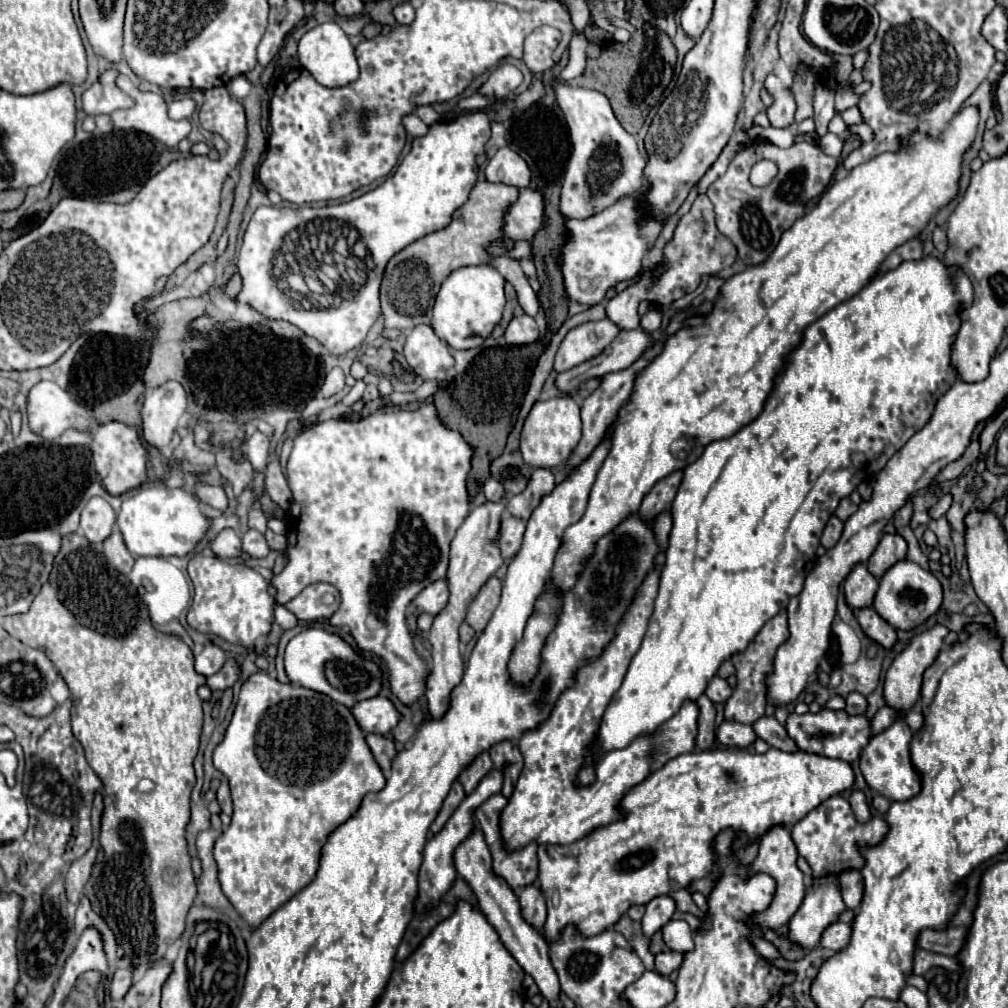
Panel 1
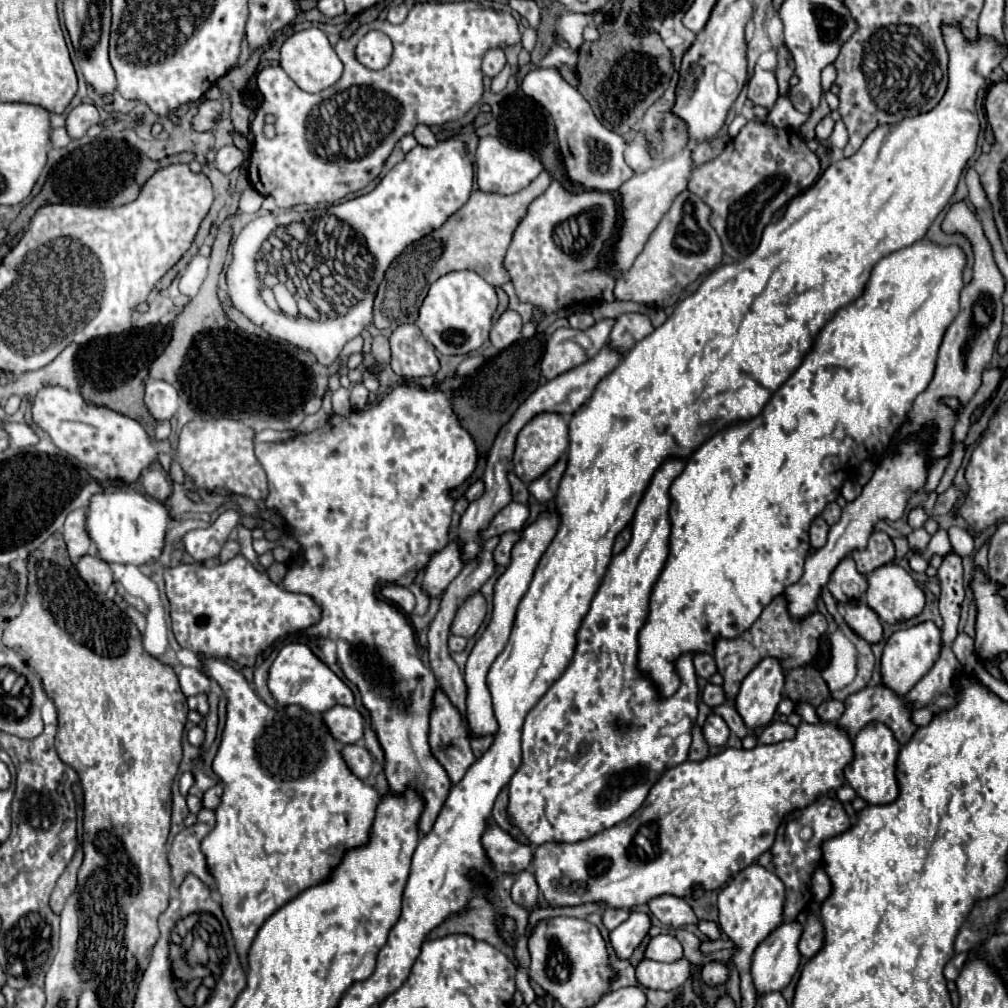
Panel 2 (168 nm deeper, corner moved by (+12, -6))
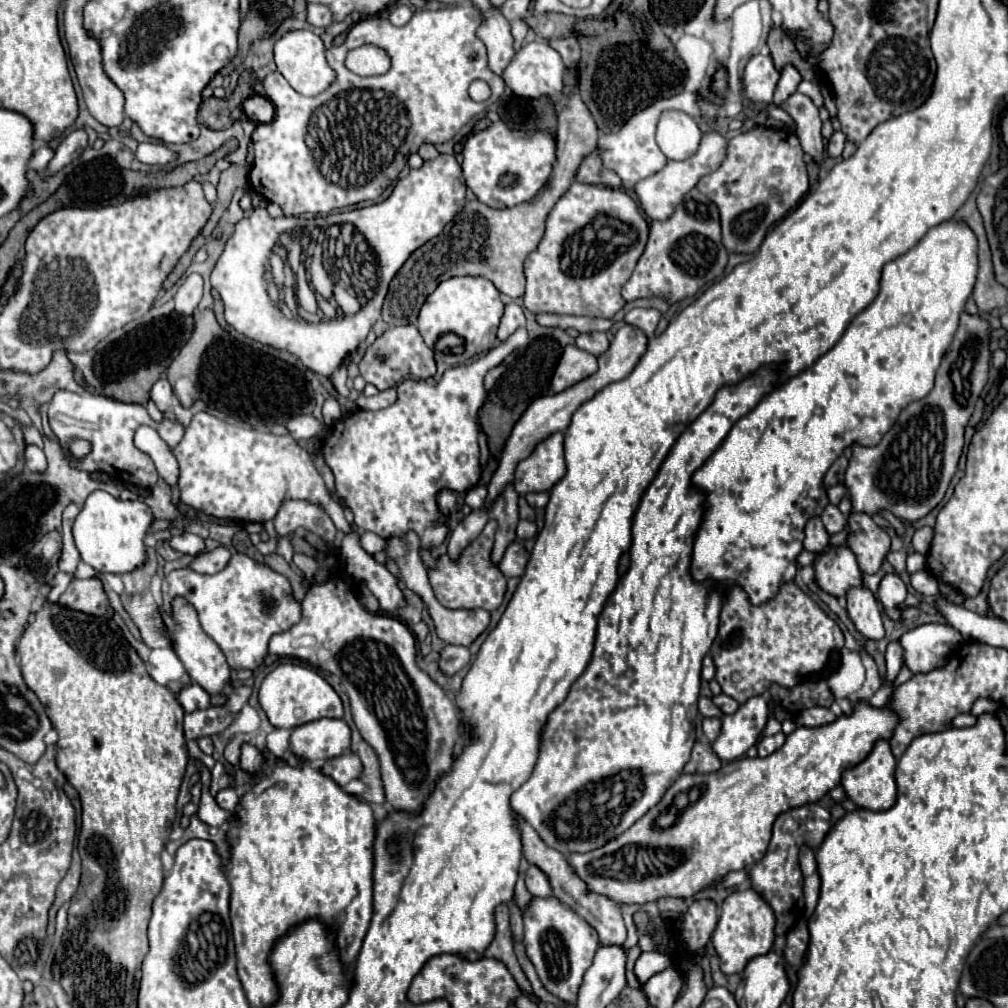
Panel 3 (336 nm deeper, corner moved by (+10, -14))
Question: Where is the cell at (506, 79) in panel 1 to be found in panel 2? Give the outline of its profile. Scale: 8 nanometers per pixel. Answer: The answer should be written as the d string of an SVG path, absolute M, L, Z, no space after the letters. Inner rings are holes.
M489 49L483 57L483 65L485 65L487 77L499 75L499 71L505 67L505 53L501 49Z

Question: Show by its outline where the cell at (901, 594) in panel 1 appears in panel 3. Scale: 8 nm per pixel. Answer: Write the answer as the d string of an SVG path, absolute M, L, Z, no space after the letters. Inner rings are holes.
M889 573L883 577L881 585L879 585L879 591L877 591L877 599L879 603L883 605L883 611L889 619L893 621L899 621L901 617L901 611L899 611L899 605L905 601L907 597L907 587L905 583L899 579L897 573Z

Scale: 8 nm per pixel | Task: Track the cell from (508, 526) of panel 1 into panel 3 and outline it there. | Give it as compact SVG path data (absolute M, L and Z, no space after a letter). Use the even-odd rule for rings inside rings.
M513 541L507 547L507 551L499 563L499 569L503 571L505 577L521 577L527 567L527 561L529 561L529 551L523 547L521 541Z

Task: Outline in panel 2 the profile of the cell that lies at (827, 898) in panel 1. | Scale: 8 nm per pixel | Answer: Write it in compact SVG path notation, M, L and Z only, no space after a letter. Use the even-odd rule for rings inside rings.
M799 921L779 925L757 949L751 963L751 975L759 993L781 991L799 967L799 939L803 925Z

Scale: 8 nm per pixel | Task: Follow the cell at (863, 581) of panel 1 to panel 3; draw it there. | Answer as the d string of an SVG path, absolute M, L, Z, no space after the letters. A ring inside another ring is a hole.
M827 545L821 553L817 553L813 569L817 585L835 597L843 597L851 587L861 585L857 559L847 545Z

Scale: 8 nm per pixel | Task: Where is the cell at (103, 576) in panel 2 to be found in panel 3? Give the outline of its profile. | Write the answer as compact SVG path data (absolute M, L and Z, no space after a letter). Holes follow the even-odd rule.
M97 577L93 579L73 579L69 587L63 591L63 595L57 601L61 607L81 611L87 615L105 615L109 607L109 599L103 591L103 585Z

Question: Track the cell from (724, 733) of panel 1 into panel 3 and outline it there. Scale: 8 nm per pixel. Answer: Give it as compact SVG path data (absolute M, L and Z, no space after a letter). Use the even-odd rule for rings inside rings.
M709 717L709 719L703 719L703 733L707 735L709 741L713 741L719 733L719 723L721 719L719 717Z

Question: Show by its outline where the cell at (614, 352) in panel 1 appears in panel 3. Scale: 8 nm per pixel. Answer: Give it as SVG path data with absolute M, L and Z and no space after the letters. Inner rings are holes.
M631 309L625 315L625 323L641 327L647 335L653 335L659 319L661 319L661 313L657 309Z

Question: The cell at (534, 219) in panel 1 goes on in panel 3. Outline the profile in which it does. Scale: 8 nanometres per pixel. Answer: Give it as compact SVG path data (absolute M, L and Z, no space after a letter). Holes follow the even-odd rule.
M573 183L571 189L557 201L547 219L547 231L539 247L525 261L527 291L525 307L531 313L557 313L557 315L587 315L611 319L627 305L621 297L621 287L633 273L637 259L643 255L649 237L649 225L637 203L621 189L603 185Z

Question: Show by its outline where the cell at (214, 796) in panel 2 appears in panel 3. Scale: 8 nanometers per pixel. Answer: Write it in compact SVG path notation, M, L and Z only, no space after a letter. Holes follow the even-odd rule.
M227 787L227 789L221 789L217 795L215 795L215 801L221 809L227 809L227 811L235 811L237 805L239 805L239 797L235 793L233 787Z

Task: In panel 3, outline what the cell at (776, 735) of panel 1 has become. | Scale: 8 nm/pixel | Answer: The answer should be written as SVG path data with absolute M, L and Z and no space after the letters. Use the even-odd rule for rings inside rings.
M699 697L699 713L703 717L719 717L721 715L719 707L709 697Z

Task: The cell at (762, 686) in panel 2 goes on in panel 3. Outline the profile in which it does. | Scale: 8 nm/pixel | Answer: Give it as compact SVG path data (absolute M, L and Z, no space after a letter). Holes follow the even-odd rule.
M763 695L749 699L739 707L737 713L723 717L723 727L717 739L711 741L711 751L721 761L739 759L749 747L757 743L767 719L767 699Z

